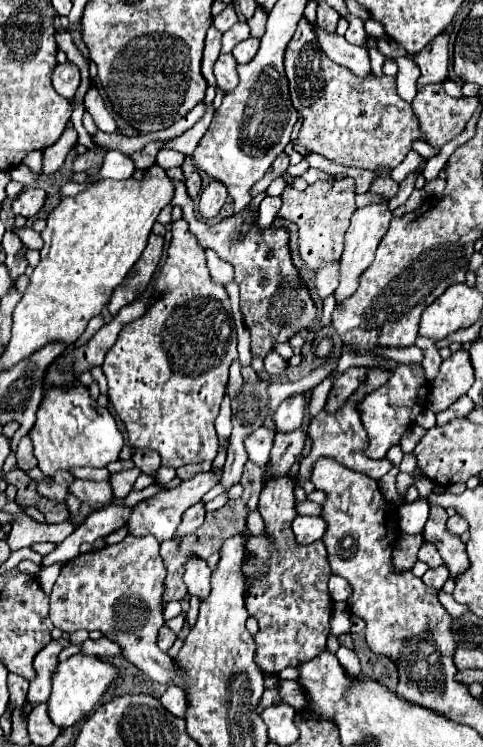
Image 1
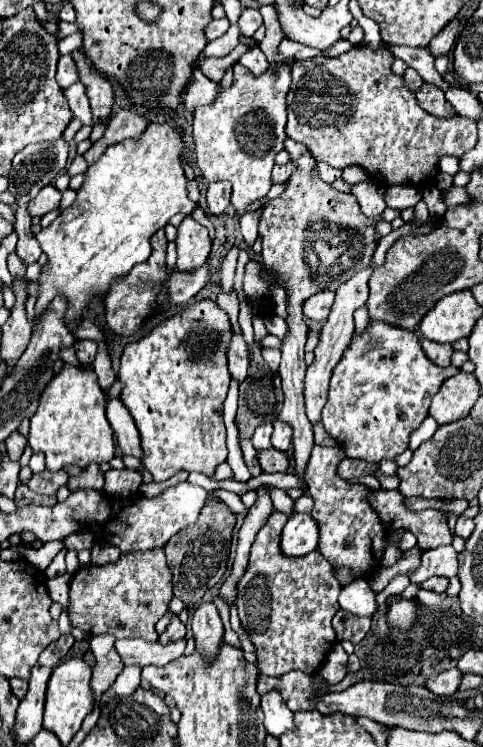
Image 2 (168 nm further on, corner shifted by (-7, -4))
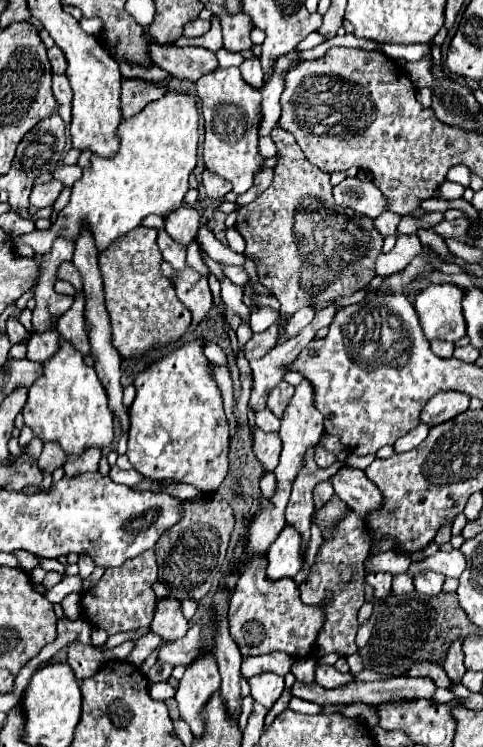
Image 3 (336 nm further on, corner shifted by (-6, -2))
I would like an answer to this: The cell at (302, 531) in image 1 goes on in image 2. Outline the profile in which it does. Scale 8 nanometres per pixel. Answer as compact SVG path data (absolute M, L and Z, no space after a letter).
M292 514L282 530L280 550L288 558L300 558L318 546L318 528L310 514Z

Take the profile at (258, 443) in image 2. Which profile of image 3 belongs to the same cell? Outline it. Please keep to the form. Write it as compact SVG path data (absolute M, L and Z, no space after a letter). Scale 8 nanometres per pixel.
M263 410L257 414L257 426L263 430L263 432L275 432L279 430L279 418L273 416L269 410Z

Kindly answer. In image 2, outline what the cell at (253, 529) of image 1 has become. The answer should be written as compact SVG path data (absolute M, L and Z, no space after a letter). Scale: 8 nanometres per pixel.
M218 490L217 492L214 492L214 494L216 494L217 499L224 502L232 512L239 514L244 518L246 517L248 508L244 506L238 495L227 490Z

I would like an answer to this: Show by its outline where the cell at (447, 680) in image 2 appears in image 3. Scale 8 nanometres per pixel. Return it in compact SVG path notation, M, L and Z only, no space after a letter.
M399 676L399 678L389 678L389 680L377 680L377 682L349 682L347 686L341 688L331 688L323 690L319 684L293 684L293 696L321 704L321 706L343 706L351 702L365 702L365 704L381 704L381 702L393 702L393 700L415 700L415 698L431 698L435 694L437 686L433 678L409 678L409 676Z

